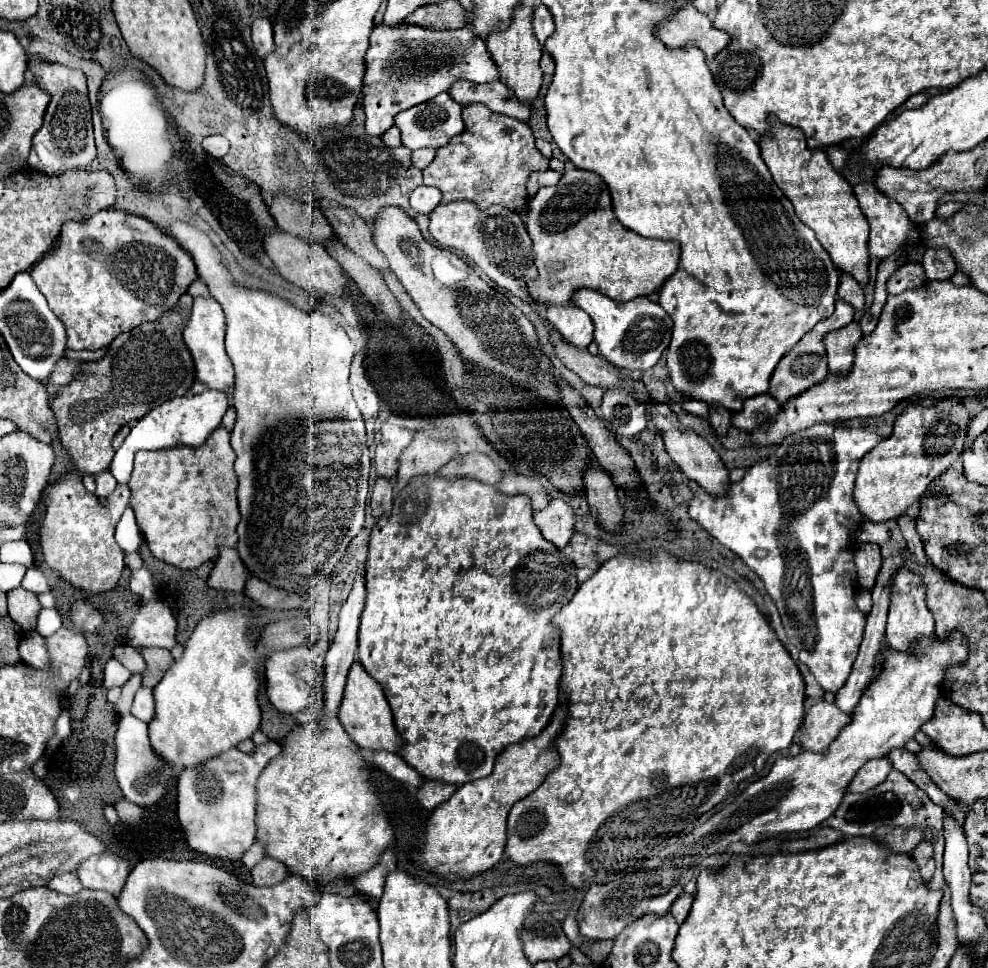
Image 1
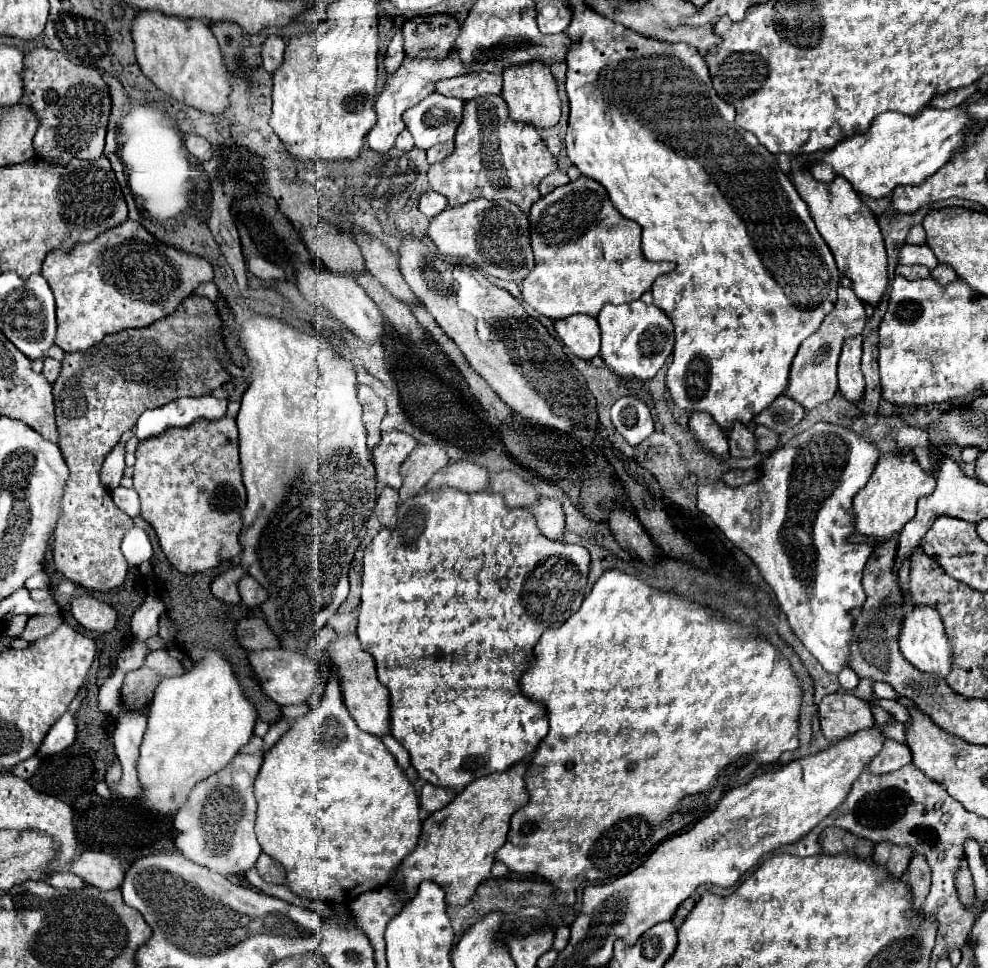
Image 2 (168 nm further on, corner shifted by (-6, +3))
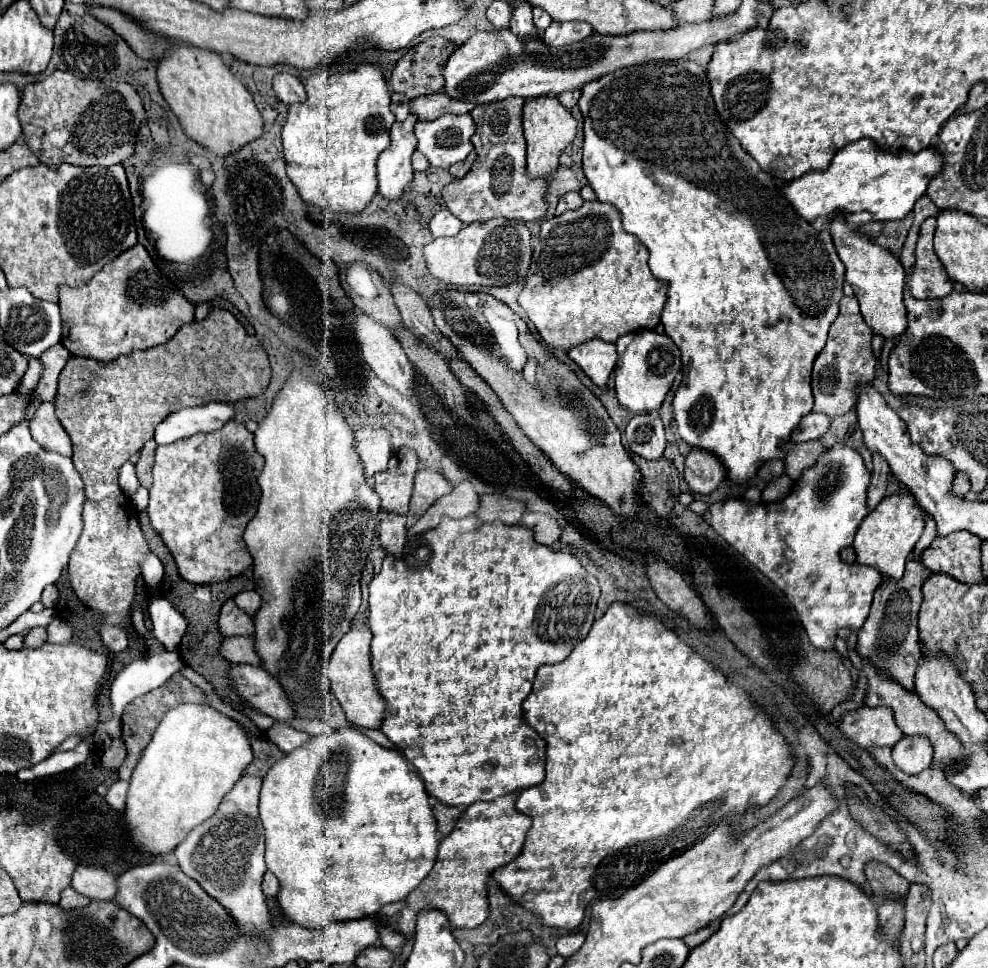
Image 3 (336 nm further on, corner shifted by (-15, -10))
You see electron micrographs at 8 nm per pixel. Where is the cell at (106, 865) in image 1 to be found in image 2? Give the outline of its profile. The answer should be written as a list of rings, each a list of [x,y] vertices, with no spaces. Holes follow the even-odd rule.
[[[84,851],[68,867],[88,885],[98,889],[118,889],[124,881],[124,869],[118,857],[102,851]]]

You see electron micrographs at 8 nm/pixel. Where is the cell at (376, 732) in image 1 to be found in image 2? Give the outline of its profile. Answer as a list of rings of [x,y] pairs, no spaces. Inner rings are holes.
[[[338,635],[338,639],[328,647],[328,653],[330,653],[332,665],[338,667],[344,703],[350,715],[354,717],[356,725],[362,731],[368,731],[370,735],[376,735],[376,737],[388,735],[390,733],[390,697],[388,697],[390,693],[376,677],[376,665],[372,655],[360,647],[356,635]]]

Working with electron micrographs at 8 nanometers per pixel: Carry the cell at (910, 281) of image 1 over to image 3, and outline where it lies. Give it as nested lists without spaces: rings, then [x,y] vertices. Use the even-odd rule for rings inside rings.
[[[935,216],[927,218],[921,226],[917,248],[915,248],[915,266],[909,274],[909,294],[913,298],[943,298],[953,286],[947,278],[947,272],[933,250],[933,232],[935,232]]]

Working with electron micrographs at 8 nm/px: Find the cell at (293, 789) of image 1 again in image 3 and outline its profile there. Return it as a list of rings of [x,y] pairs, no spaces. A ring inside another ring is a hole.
[[[351,726],[339,728],[331,736],[315,736],[307,744],[283,756],[283,760],[279,760],[277,764],[273,764],[267,776],[263,778],[259,816],[265,828],[265,846],[267,846],[265,864],[267,864],[267,870],[273,872],[281,884],[279,894],[277,894],[279,906],[291,922],[301,924],[303,928],[325,928],[331,922],[345,922],[345,920],[375,916],[385,904],[399,902],[409,892],[413,892],[421,884],[421,880],[431,872],[437,860],[437,846],[439,846],[437,824],[435,824],[435,816],[429,806],[429,794],[425,792],[425,784],[421,776],[415,770],[409,770],[409,764],[401,752],[379,746],[377,742],[353,730]]]

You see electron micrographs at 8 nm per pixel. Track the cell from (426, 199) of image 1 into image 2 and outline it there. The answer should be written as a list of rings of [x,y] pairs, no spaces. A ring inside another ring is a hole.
[[[426,191],[422,197],[420,197],[420,211],[426,215],[426,217],[436,217],[440,211],[444,211],[448,207],[448,199],[436,191]]]

